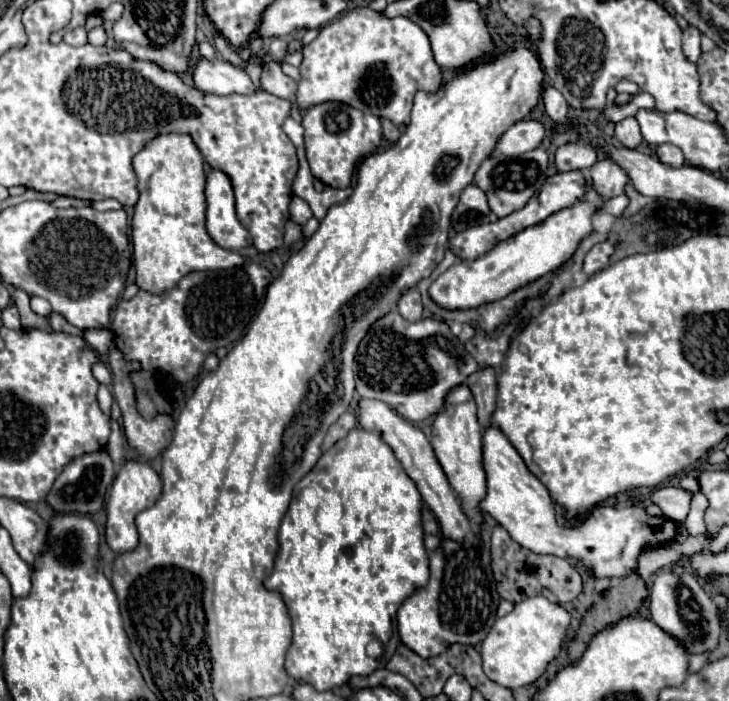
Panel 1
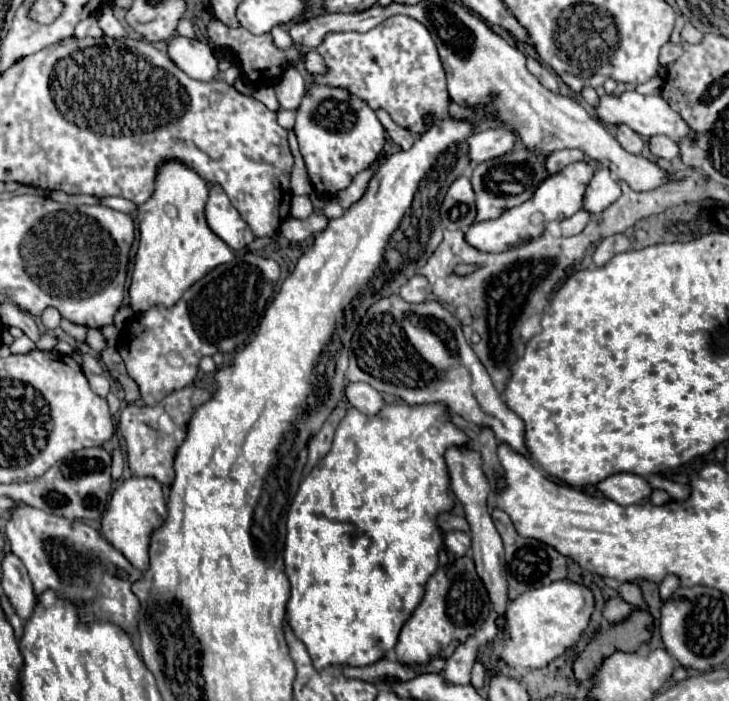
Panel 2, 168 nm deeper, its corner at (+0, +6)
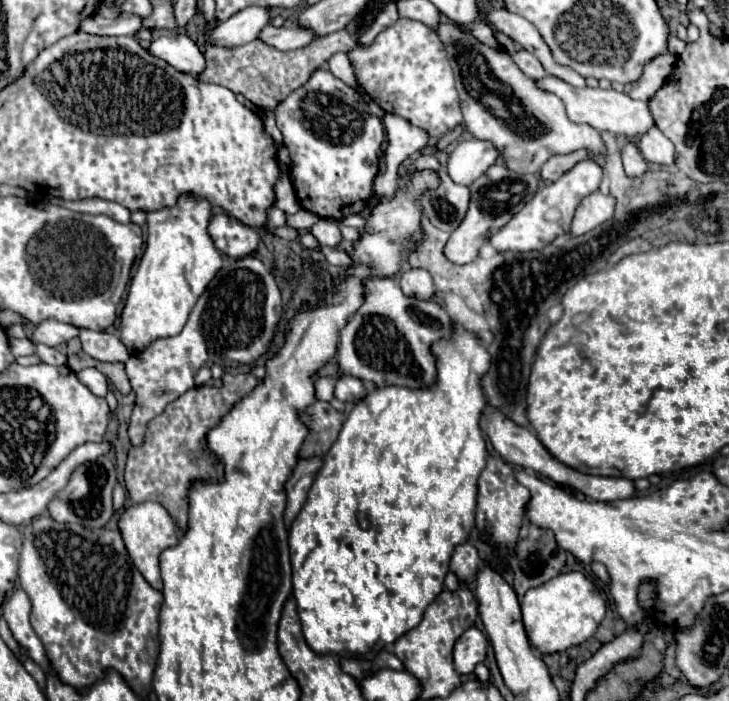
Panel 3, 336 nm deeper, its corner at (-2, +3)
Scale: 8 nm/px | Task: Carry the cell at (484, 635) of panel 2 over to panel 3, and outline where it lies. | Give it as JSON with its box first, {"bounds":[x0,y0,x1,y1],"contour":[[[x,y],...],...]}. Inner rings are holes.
{"bounds":[454,626,488,674],"contour":[[[476,626],[468,628],[454,644],[454,668],[458,674],[472,674],[476,664],[484,662],[488,640]]]}

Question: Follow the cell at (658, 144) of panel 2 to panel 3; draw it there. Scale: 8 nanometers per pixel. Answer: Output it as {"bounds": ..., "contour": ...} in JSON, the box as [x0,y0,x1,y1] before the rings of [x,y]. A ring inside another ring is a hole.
{"bounds":[638,128,674,166],"contour":[[[650,128],[640,138],[638,146],[648,162],[662,164],[662,166],[674,164],[674,144],[670,144],[670,140],[658,128]]]}

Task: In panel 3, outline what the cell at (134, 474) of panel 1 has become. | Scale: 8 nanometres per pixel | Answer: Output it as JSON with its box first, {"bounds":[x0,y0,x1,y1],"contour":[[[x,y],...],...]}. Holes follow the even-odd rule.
{"bounds":[118,500,178,590],"contour":[[[152,500],[142,502],[142,504],[130,504],[126,508],[120,510],[118,516],[118,528],[122,534],[122,540],[126,544],[126,550],[134,562],[134,566],[140,570],[140,574],[148,580],[148,584],[156,590],[162,588],[162,580],[160,580],[160,568],[158,568],[158,556],[164,548],[174,546],[178,542],[176,536],[176,528],[174,528],[174,520],[172,516],[166,512],[166,508],[162,504],[156,504]]]}

